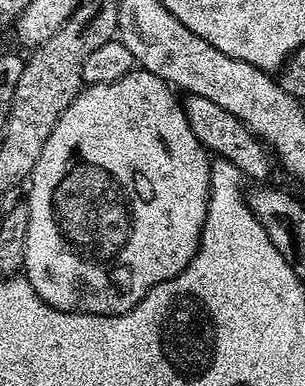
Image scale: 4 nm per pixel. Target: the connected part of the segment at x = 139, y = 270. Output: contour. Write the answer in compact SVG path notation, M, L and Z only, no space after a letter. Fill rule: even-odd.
M135 68L124 80L115 80L113 84L86 86L68 104L68 108L56 120L52 136L44 140L44 152L36 160L36 168L28 179L28 244L26 245L26 263L24 277L36 288L36 292L52 308L67 310L73 314L123 314L128 312L156 284L172 280L194 258L202 239L204 220L208 212L210 199L210 163L208 152L196 140L192 128L188 128L186 112L181 101L174 99L175 91L163 78L157 78L152 72Z

